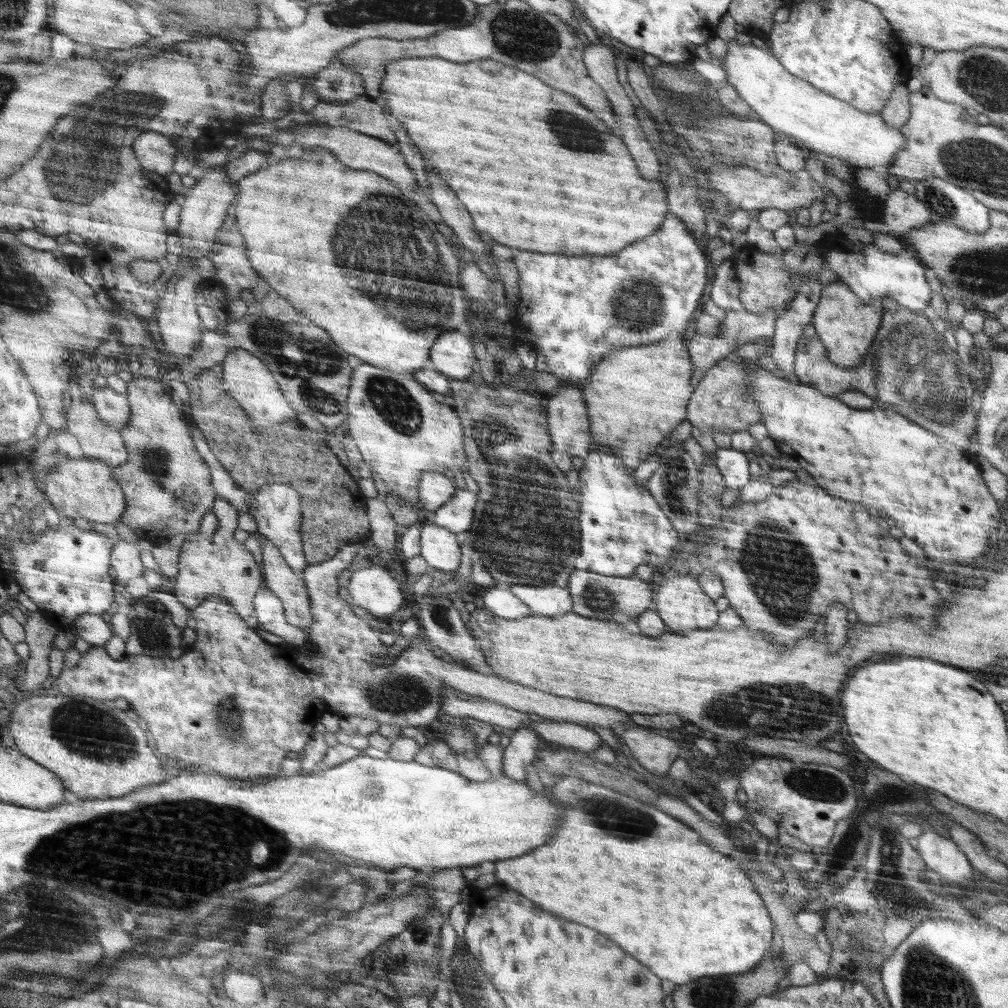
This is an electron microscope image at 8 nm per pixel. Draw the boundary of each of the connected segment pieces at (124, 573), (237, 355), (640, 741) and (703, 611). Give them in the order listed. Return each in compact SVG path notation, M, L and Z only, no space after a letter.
M119 542L113 553L113 570L117 582L124 586L138 576L145 576L143 550L140 545L129 544L128 542Z
M236 347L228 358L223 362L225 376L224 382L225 388L230 388L230 392L242 407L246 408L246 412L254 420L258 420L258 424L276 424L276 422L282 422L282 420L288 420L288 418L294 418L296 414L292 412L292 408L288 406L286 397L282 394L282 389L279 384L276 384L275 378L272 378L270 370L262 364L260 358L252 356L250 351L242 347Z
M646 727L628 729L621 736L631 755L648 771L648 774L669 777L668 770L679 757L680 743L673 739L655 734Z
M689 574L669 576L662 579L659 585L654 606L663 623L672 633L685 634L694 629L712 628L716 624L718 610L714 608L712 598L702 592L701 584L698 584L694 578L690 578Z

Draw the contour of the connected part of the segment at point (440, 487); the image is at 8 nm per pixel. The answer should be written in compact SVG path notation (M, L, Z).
M422 472L420 484L418 484L418 497L426 510L436 511L450 500L450 496L456 492L455 481L448 479L444 473Z

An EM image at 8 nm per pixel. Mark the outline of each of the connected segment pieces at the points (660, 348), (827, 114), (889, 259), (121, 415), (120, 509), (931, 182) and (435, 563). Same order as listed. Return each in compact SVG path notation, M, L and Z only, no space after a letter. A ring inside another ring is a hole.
M681 337L660 340L652 345L628 346L616 352L618 354L610 356L606 364L598 362L590 378L581 383L584 385L583 400L587 406L591 441L600 447L612 447L614 455L618 455L626 467L626 473L634 474L637 466L646 460L642 456L650 456L656 448L661 448L660 442L687 418L694 390L690 385L694 367L690 361L688 341Z
M726 13L718 27L718 36L726 41L728 53L721 64L727 71L725 83L736 88L753 111L753 116L770 125L776 133L796 137L816 153L838 157L864 168L877 168L894 163L898 152L906 146L906 136L901 128L888 125L882 113L867 114L842 100L793 76L785 66L762 48L755 45L740 45L735 31L737 21Z
M822 242L819 247L825 257L824 267L833 270L840 278L838 281L850 285L850 289L864 301L870 303L874 299L892 297L898 304L911 311L923 311L930 307L930 284L926 282L926 268L910 254L910 248L904 248L900 254L888 254L875 246L856 243L850 250L831 250Z
M110 386L94 388L92 396L102 420L120 430L130 425L133 408L129 397Z
M83 456L81 459L71 458L60 461L54 471L46 475L44 484L50 505L54 506L61 516L67 516L77 523L94 521L114 524L122 521L128 509L125 489L115 476L113 467L104 459Z
M936 177L920 180L914 185L915 196L928 206L933 222L950 222L968 232L988 230L990 210L960 186Z
M424 524L421 528L421 556L430 568L455 572L461 564L461 539L449 529L436 524Z

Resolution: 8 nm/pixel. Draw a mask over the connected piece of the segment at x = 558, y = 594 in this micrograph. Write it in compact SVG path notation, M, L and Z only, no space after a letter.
M510 585L508 589L526 603L534 614L555 617L568 613L573 607L566 587Z

